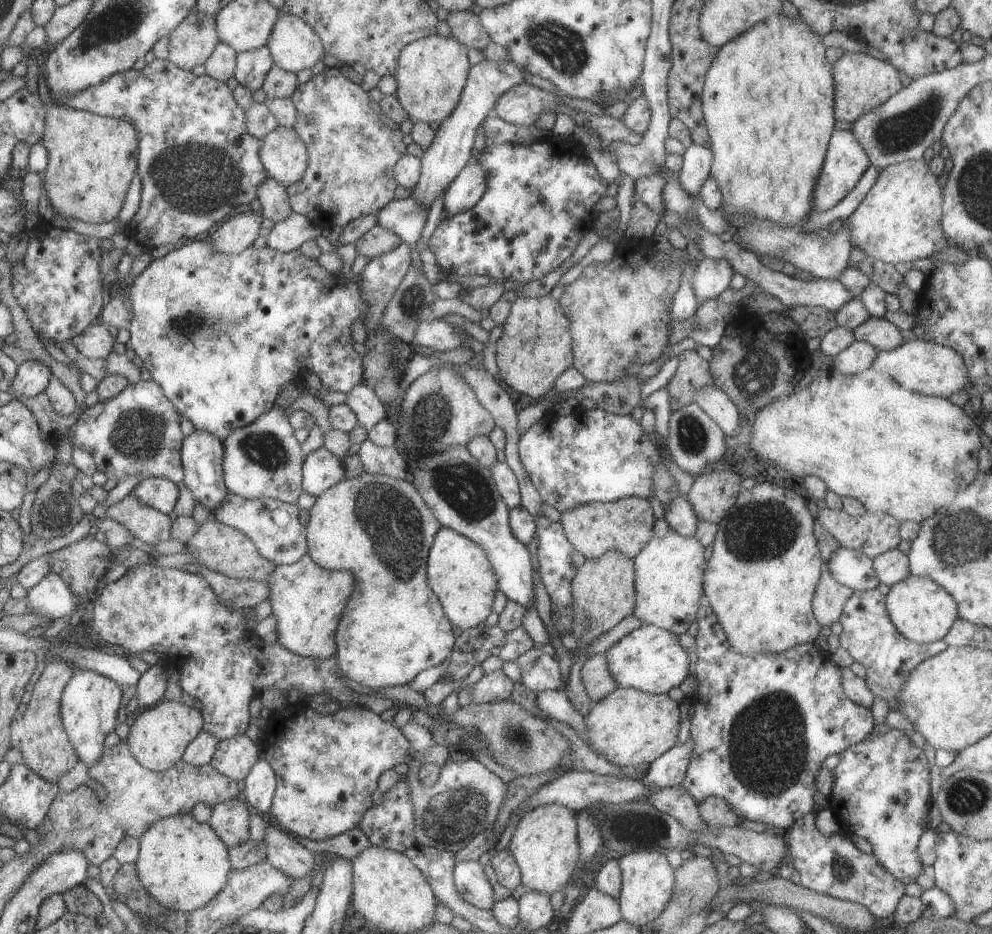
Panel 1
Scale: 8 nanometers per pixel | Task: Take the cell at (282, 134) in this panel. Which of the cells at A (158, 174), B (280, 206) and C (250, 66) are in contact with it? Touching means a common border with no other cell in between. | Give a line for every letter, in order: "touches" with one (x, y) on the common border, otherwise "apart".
A: touches (260, 160)
B: touches (276, 180)
C: apart

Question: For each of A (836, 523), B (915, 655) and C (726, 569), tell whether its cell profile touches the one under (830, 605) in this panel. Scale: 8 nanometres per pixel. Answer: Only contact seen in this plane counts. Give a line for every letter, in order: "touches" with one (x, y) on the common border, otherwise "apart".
A: apart
B: touches (842, 605)
C: touches (811, 600)

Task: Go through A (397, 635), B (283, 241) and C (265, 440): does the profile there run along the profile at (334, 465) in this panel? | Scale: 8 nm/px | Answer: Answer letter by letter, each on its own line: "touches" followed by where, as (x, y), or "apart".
A: touches (329, 486)
B: apart
C: touches (301, 474)

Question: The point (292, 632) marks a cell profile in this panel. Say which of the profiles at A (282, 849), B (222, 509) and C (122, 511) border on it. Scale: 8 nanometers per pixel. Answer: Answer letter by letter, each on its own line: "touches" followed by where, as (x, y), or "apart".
A: apart
B: touches (291, 563)
C: apart

